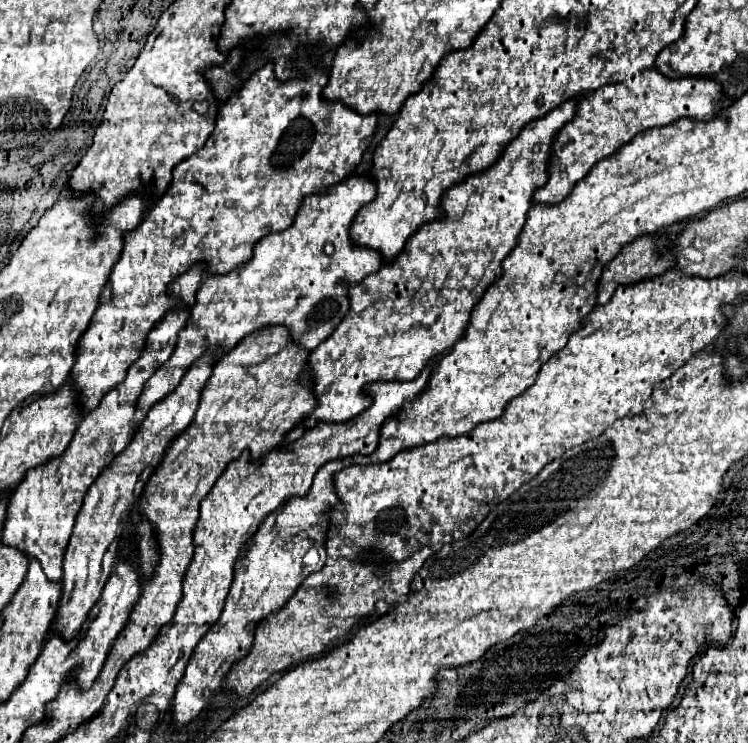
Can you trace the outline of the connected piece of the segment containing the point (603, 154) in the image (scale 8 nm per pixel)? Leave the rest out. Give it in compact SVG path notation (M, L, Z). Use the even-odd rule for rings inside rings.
M656 68L642 72L638 76L638 80L630 80L628 84L622 84L622 82L610 84L610 86L602 86L602 88L590 92L590 94L584 94L578 100L578 108L576 108L574 118L556 134L556 138L552 142L552 152L550 152L550 158L548 158L548 182L540 190L534 192L532 202L534 204L558 204L558 202L562 202L570 194L574 184L580 178L584 178L596 162L600 162L602 158L608 158L620 146L628 144L636 134L640 134L648 128L668 126L668 124L676 122L678 118L710 120L714 114L718 114L726 106L730 106L730 102L724 98L724 94L720 92L720 86L714 80L708 80L708 78L670 80L670 78L662 76Z

